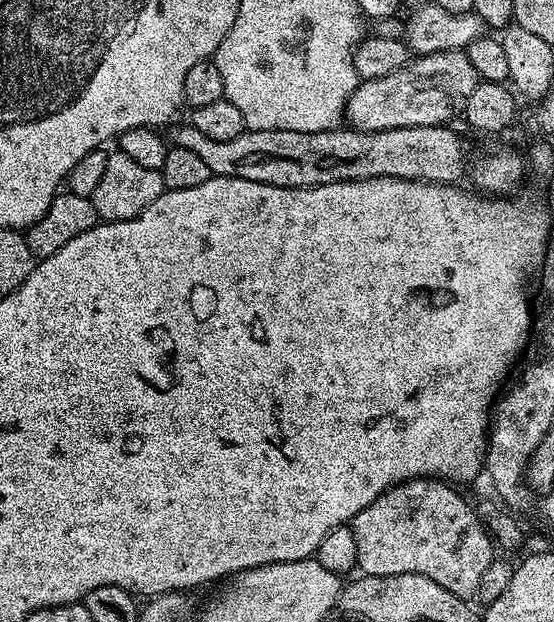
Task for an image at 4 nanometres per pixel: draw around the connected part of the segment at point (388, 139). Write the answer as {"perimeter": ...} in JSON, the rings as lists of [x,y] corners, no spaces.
{"perimeter":[[[185,122],[185,124],[178,123],[177,129],[173,132],[172,143],[176,147],[183,150],[192,150],[194,154],[199,154],[199,158],[203,158],[203,162],[207,162],[210,173],[215,176],[230,176],[231,178],[243,178],[244,180],[250,180],[251,182],[259,182],[260,184],[270,184],[271,186],[283,186],[284,188],[318,188],[320,184],[330,184],[331,182],[339,182],[340,180],[366,180],[367,178],[379,178],[380,176],[390,176],[391,178],[399,178],[400,180],[426,180],[432,184],[457,184],[460,181],[460,176],[467,172],[467,164],[465,168],[465,144],[452,132],[452,127],[442,126],[436,124],[435,126],[407,126],[406,128],[396,128],[395,130],[379,130],[378,132],[360,132],[358,128],[351,128],[348,126],[338,126],[336,128],[328,128],[322,132],[296,132],[295,130],[259,130],[258,132],[252,130],[246,130],[239,134],[239,138],[231,138],[227,142],[215,142],[215,138],[207,138],[207,134],[202,134],[199,130],[195,130],[195,126],[192,122]]]}

